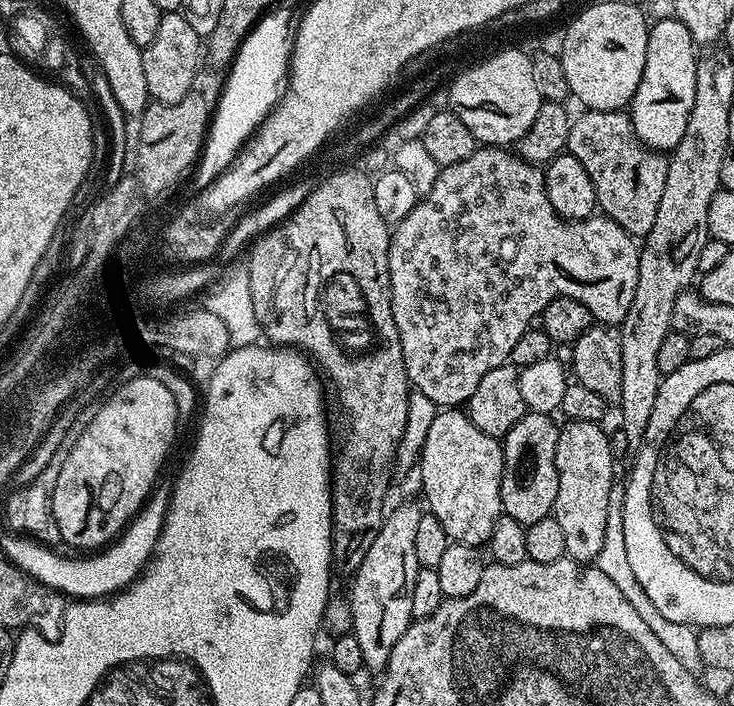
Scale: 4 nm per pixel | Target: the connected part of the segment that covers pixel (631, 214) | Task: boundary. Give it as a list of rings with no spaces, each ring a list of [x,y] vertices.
[[[584,110],[581,113],[580,117],[577,115],[572,121],[567,151],[578,158],[582,166],[586,166],[586,174],[590,174],[590,182],[594,182],[599,211],[622,226],[629,236],[647,236],[658,215],[658,202],[662,202],[669,157],[641,142],[638,134],[634,134],[632,118],[627,111]]]

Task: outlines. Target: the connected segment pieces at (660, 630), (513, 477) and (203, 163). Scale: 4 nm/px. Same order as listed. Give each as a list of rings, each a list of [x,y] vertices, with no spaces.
[[[616,482],[610,490],[610,506],[606,506],[606,539],[602,541],[602,550],[598,550],[598,558],[594,566],[602,570],[602,574],[606,574],[610,582],[614,582],[614,586],[618,586],[618,591],[625,596],[626,602],[630,602],[630,607],[641,616],[642,622],[646,622],[646,626],[650,626],[650,631],[658,637],[658,642],[662,642],[662,646],[666,646],[666,650],[670,650],[670,654],[674,654],[674,658],[678,658],[678,662],[682,662],[682,666],[686,666],[686,670],[690,670],[692,676],[699,677],[700,671],[704,672],[706,667],[703,658],[699,656],[697,629],[691,624],[679,624],[662,618],[658,606],[654,606],[646,590],[642,590],[642,582],[638,582],[638,577],[634,575],[634,570],[630,566],[630,557],[626,554],[626,534],[622,530],[623,509],[624,484]]]
[[[525,411],[524,417],[514,422],[512,429],[502,438],[502,486],[500,506],[503,515],[525,526],[538,522],[538,518],[552,515],[554,498],[558,498],[558,470],[556,447],[560,428],[546,412]]]
[[[269,11],[257,20],[230,65],[228,81],[225,82],[224,93],[220,96],[220,105],[217,108],[215,105],[204,150],[190,180],[190,184],[197,190],[210,187],[223,174],[236,159],[240,149],[248,143],[252,133],[280,101],[290,71],[292,45],[296,43],[298,24],[294,16],[292,20],[290,13],[276,11]]]

